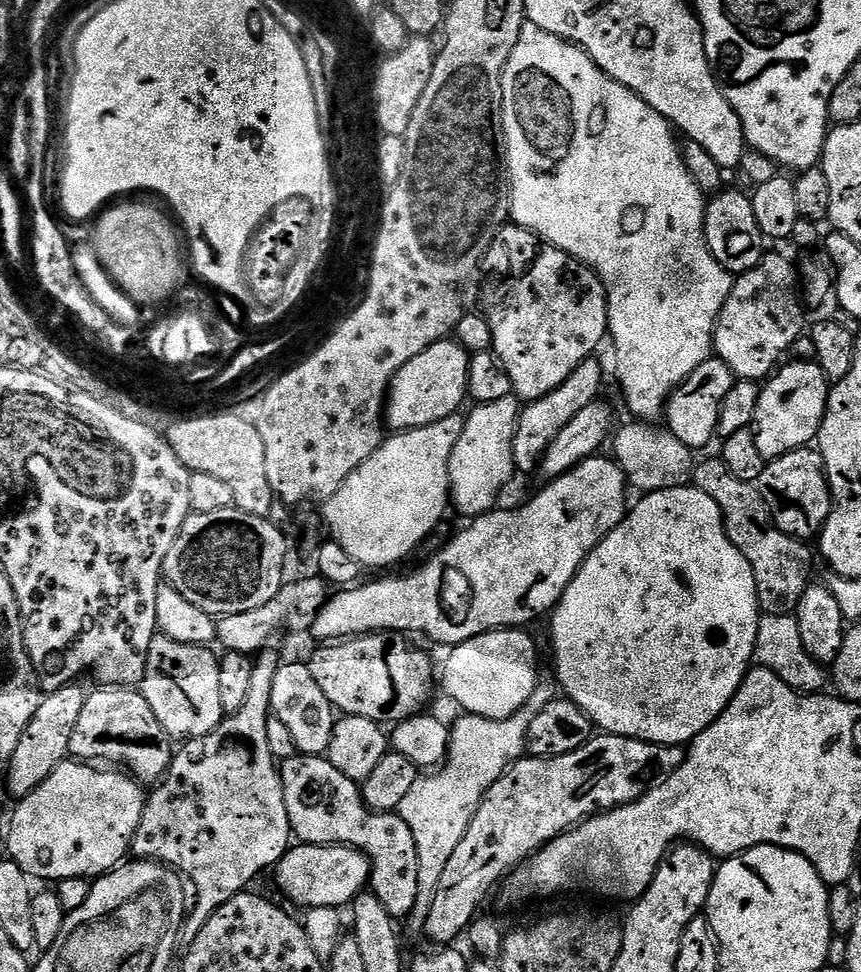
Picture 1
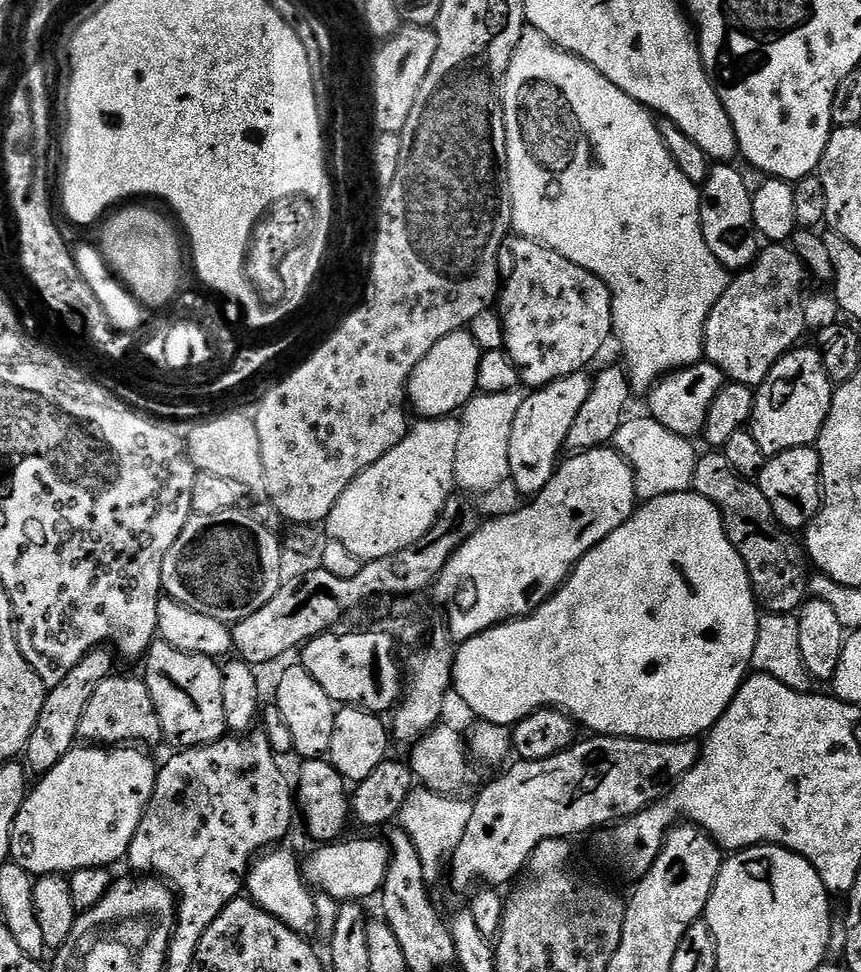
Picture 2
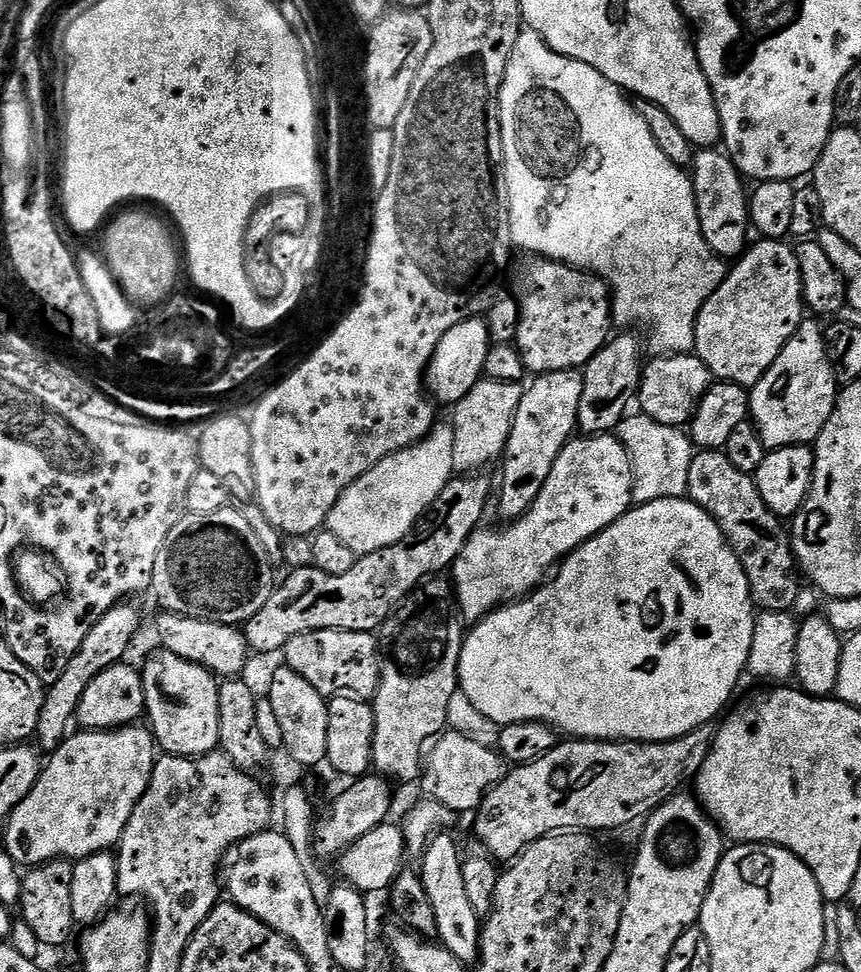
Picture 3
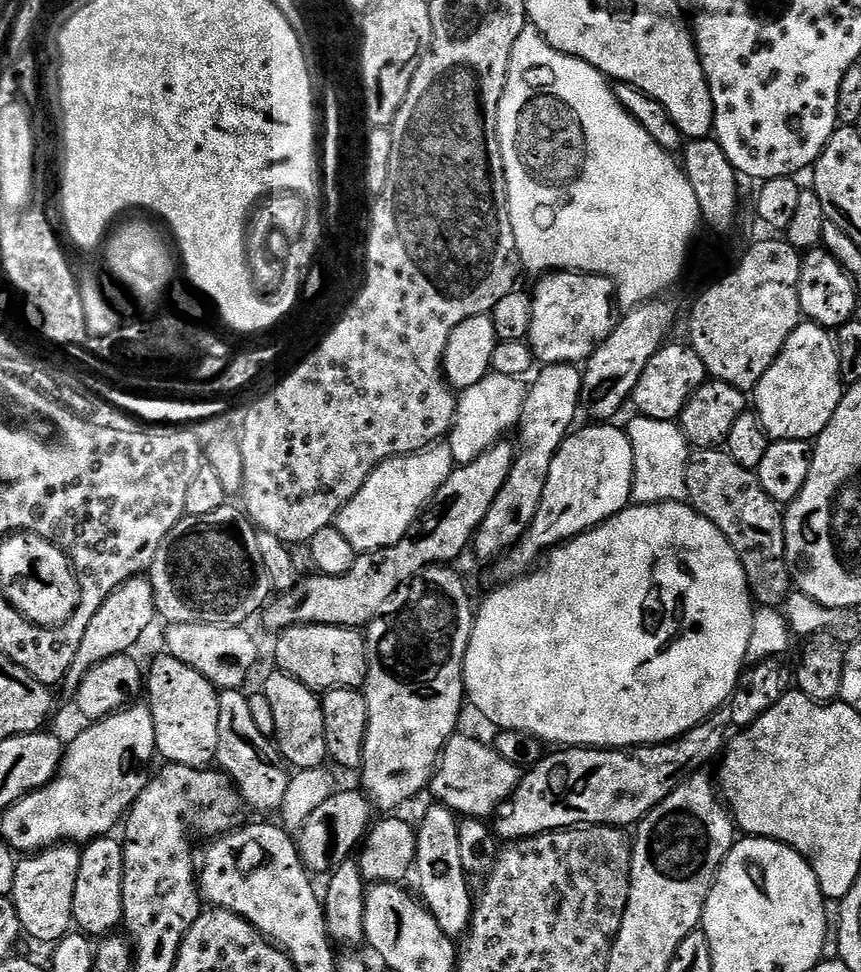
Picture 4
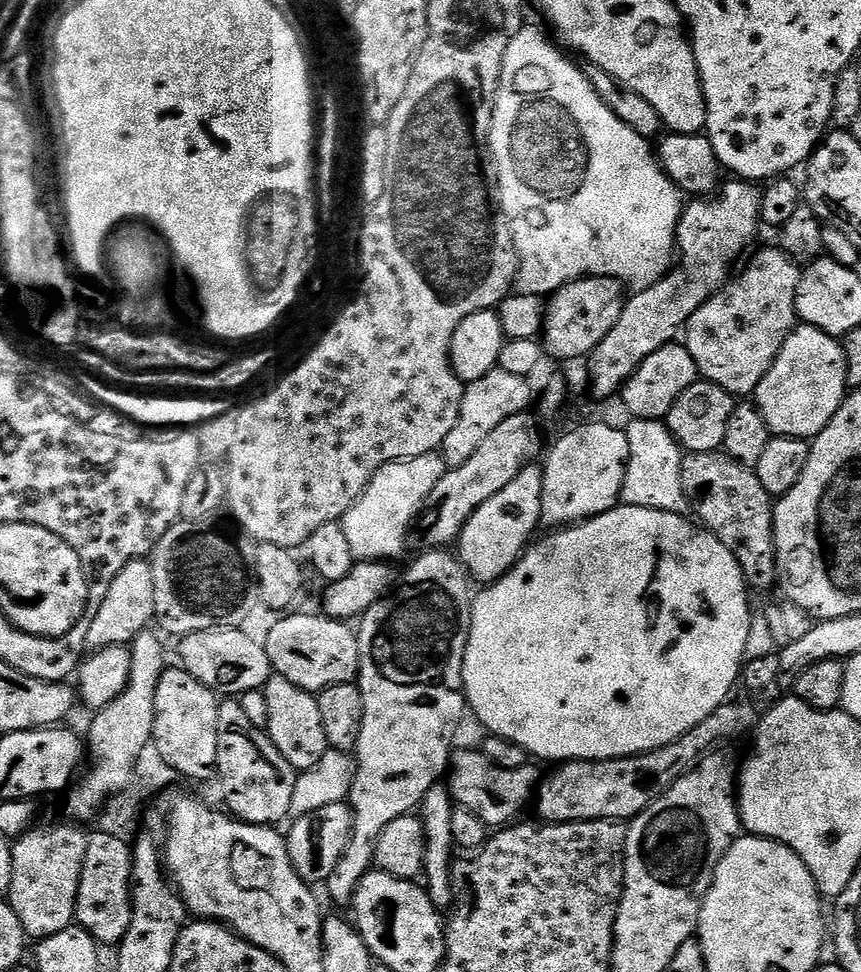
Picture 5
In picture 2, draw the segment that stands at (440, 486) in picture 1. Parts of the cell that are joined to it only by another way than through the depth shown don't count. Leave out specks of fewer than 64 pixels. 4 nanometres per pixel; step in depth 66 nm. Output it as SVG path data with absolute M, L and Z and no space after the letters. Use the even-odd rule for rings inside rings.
M455 415L439 416L433 420L417 419L411 425L408 436L402 438L402 442L398 442L390 454L382 454L374 466L362 470L362 474L358 474L358 478L354 478L354 482L342 490L342 498L334 502L334 510L330 510L326 521L327 539L342 542L342 546L358 554L358 558L365 562L411 548L418 538L425 536L436 525L441 510L454 494L454 458L458 454L458 438L462 438L462 430L460 420Z

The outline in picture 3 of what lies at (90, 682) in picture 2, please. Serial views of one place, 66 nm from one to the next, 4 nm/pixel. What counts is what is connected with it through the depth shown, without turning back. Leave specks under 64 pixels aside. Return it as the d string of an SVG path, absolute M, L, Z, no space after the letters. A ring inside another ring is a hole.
M135 603L115 604L110 611L104 614L92 627L90 634L86 634L86 642L82 642L82 646L78 646L78 650L74 654L74 658L70 658L66 670L62 670L62 678L58 678L58 682L47 685L42 714L38 714L38 726L35 734L35 739L40 740L39 747L45 753L55 752L56 747L63 740L68 739L76 718L78 702L82 698L82 694L86 694L86 686L90 686L90 682L94 678L98 678L98 674L102 674L102 670L121 663L127 657L124 655L127 654L132 639L140 632L140 612L132 604Z

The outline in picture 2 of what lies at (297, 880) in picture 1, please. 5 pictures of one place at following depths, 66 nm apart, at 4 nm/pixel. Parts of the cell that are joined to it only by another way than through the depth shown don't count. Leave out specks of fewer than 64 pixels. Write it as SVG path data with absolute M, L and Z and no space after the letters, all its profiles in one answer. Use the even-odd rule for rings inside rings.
M383 839L343 840L317 847L307 857L309 860L303 861L305 881L313 889L324 892L339 902L367 901L367 896L375 897L384 886L390 849Z

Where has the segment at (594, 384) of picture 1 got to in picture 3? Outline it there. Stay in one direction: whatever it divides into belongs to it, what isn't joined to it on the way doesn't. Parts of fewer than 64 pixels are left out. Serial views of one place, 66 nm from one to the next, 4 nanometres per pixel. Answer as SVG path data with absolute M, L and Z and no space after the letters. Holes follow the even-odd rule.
M571 368L557 372L541 372L533 380L536 381L525 387L522 402L518 402L518 410L510 426L510 438L506 442L502 457L504 469L500 472L500 484L498 480L498 496L500 492L500 512L505 516L503 519L508 522L526 515L530 510L534 498L542 494L542 486L546 486L546 478L550 478L550 470L558 454L562 454L562 450L577 431L578 402L582 402L582 386L584 385L583 371Z

